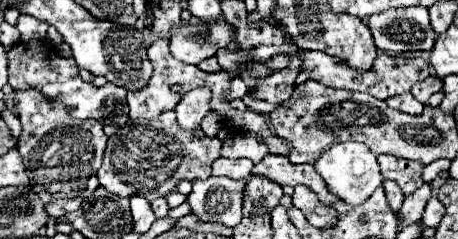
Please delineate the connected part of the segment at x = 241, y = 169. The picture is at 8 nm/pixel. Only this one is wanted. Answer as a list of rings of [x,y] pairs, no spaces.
[[[219,157],[213,161],[211,173],[213,175],[225,175],[229,179],[247,179],[251,175],[253,169],[253,161],[251,159],[225,159]]]

